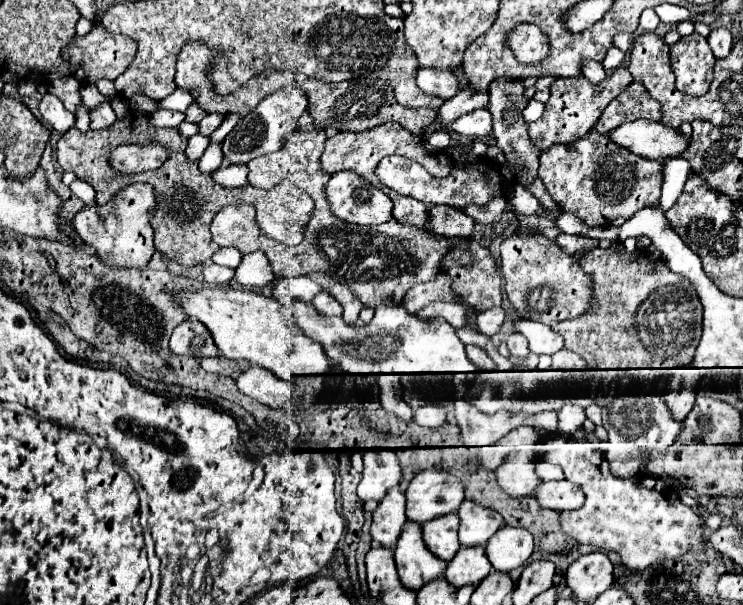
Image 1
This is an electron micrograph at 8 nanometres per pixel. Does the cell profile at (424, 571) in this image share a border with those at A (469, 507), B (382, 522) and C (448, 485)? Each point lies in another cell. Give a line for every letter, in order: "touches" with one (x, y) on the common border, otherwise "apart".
A: apart
B: touches (399, 534)
C: touches (414, 522)

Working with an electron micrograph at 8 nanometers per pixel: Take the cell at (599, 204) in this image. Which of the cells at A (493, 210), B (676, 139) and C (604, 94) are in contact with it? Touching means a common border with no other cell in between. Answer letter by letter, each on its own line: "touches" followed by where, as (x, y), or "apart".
A: apart
B: touches (632, 151)
C: touches (566, 145)

